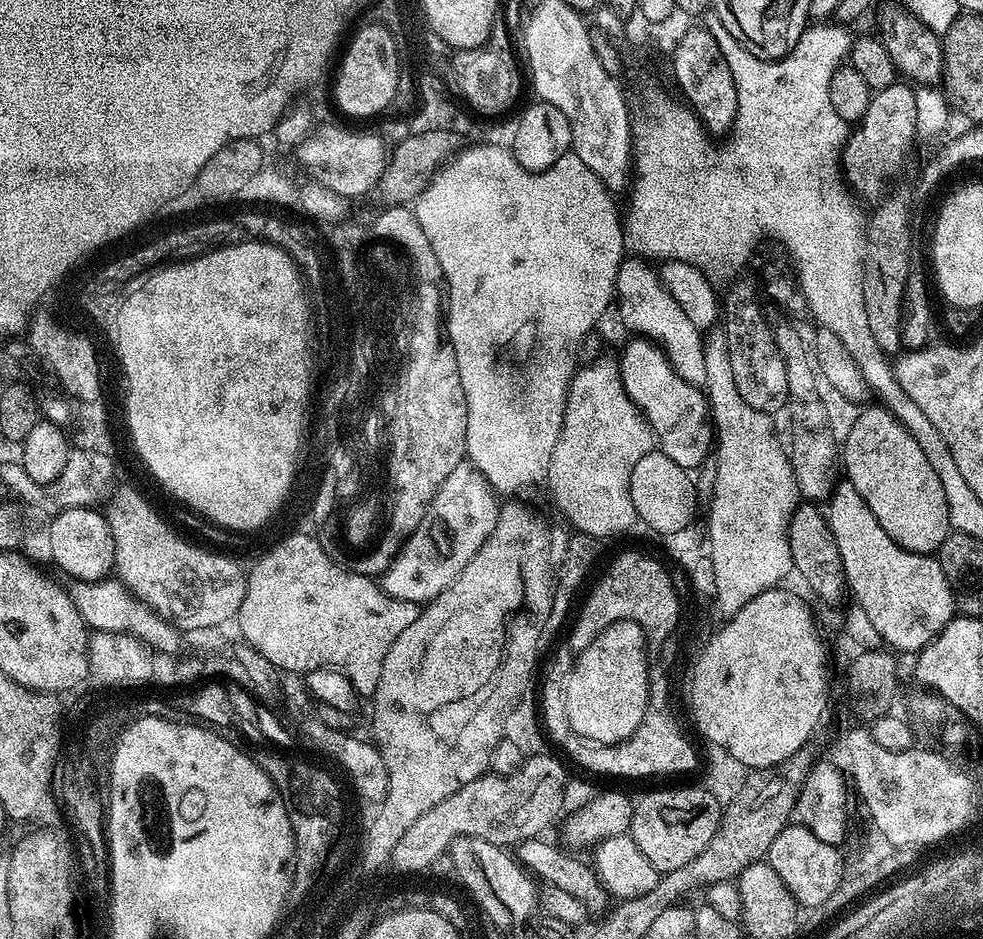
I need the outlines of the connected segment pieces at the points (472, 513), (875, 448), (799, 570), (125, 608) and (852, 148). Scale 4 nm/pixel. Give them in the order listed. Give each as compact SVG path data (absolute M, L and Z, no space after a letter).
M470 462L454 466L450 478L446 478L438 494L434 494L418 530L410 534L392 565L385 570L384 592L418 605L442 594L442 590L458 578L462 566L478 554L478 546L490 538L490 530L494 530L499 513L497 493L488 485L487 478Z
M883 406L868 408L856 416L856 421L848 428L848 433L842 436L842 472L862 494L866 506L874 510L874 518L908 552L935 553L942 546L950 531L950 514L946 514L946 493L942 490L942 482L938 482L938 474L923 456L918 442L910 438L906 426L902 426L896 416Z
M800 502L797 503L794 514L790 520L788 527L788 541L790 542L790 554L792 555L792 566L795 575L800 575L802 579L808 583L808 588L821 600L824 604L840 604L846 600L848 592L848 580L844 577L844 567L842 566L842 554L838 554L838 542L834 538L834 534L828 525L827 515L823 511L820 512L815 503Z
M117 579L102 581L75 581L69 589L69 596L79 610L85 625L93 631L127 632L140 639L153 651L172 653L178 646L179 631L167 620L161 619L153 610L145 607Z
M907 83L891 84L873 95L866 114L858 121L860 129L849 135L842 153L842 171L853 193L861 197L881 195L884 183L899 170L912 139L917 139L917 118L916 92Z

